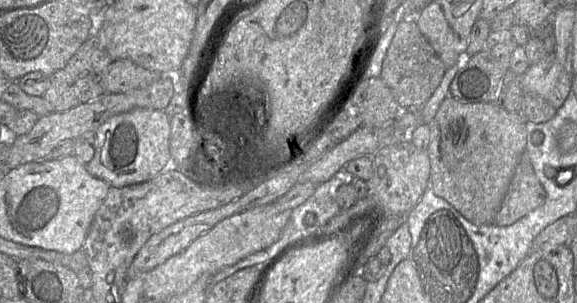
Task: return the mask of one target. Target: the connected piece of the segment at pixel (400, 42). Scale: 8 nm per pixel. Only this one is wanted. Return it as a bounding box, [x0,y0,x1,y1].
[381,20,446,109]

